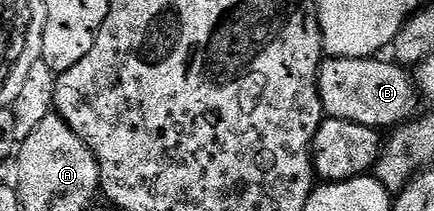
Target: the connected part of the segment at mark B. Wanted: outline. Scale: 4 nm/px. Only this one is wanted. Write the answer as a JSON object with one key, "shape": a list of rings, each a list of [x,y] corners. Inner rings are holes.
{"shape":[[[328,57],[316,74],[322,109],[329,119],[354,121],[377,129],[395,129],[417,114],[418,87],[405,68],[384,57]]]}

